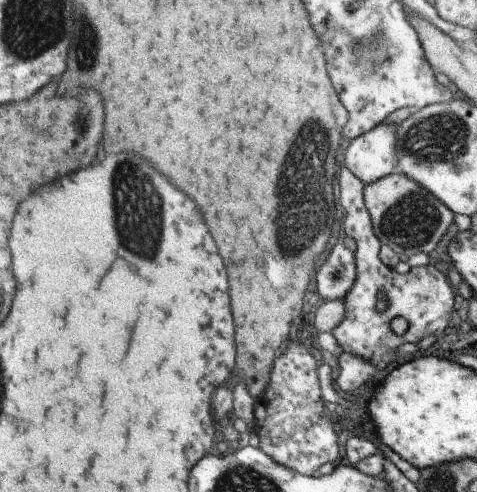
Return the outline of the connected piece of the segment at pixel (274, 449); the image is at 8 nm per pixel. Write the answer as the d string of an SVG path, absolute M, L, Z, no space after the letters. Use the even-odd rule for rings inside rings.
M300 339L290 341L275 362L274 375L264 397L256 403L254 430L261 439L260 446L283 465L304 475L311 475L324 462L338 458L338 434L334 420L322 400L322 390L316 374L312 350Z

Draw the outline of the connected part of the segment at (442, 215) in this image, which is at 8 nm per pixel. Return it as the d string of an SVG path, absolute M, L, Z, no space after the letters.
M398 171L365 184L363 195L376 238L399 256L408 258L420 252L433 256L434 248L454 222L455 214L445 204L420 183Z

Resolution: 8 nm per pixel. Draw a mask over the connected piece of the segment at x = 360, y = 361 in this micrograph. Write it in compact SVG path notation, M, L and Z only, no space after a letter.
M344 351L339 356L338 364L340 366L340 374L337 382L338 386L346 392L353 394L359 386L378 372L379 368L368 359Z

